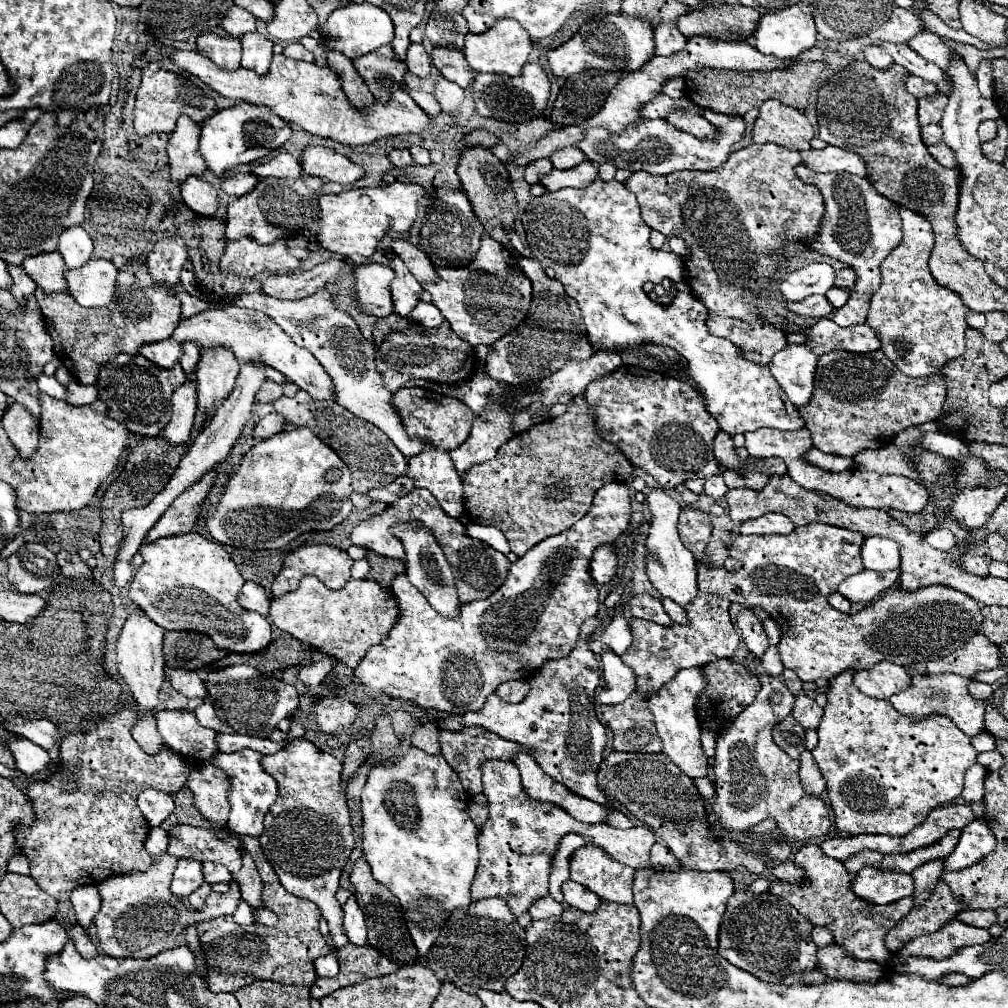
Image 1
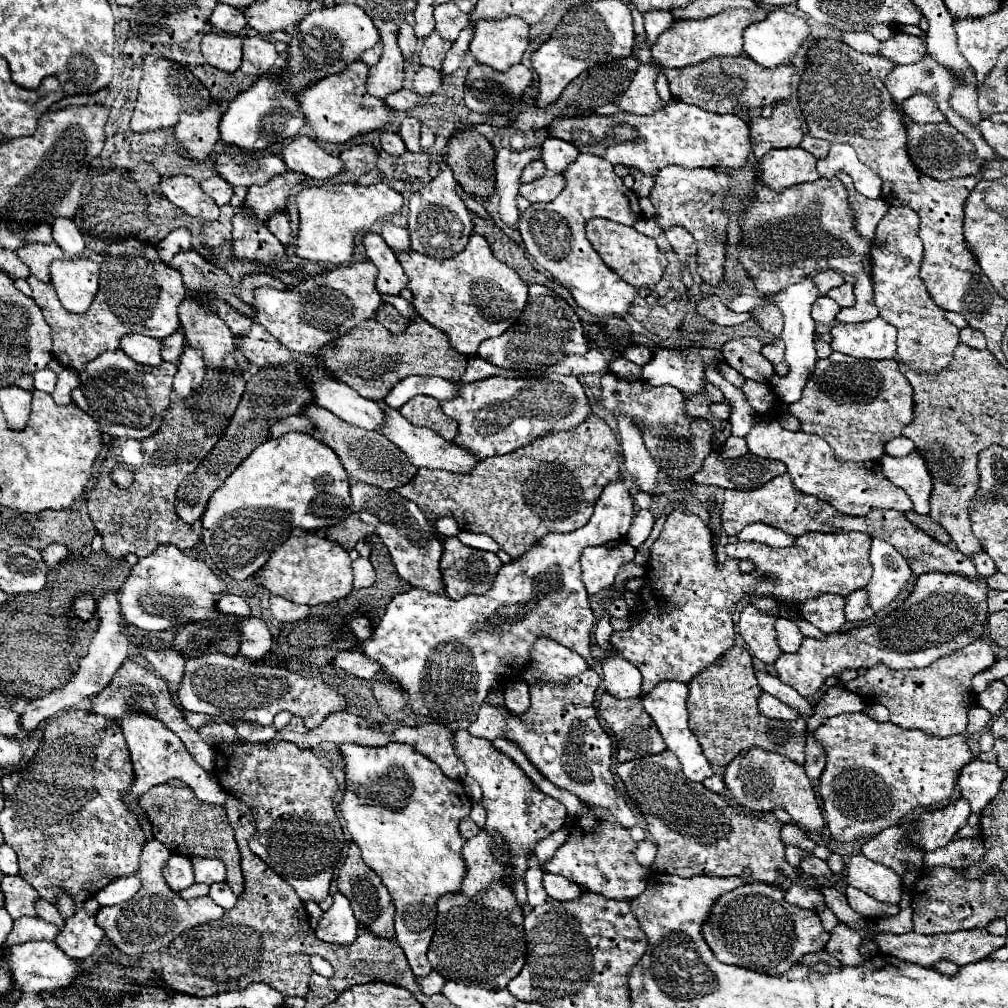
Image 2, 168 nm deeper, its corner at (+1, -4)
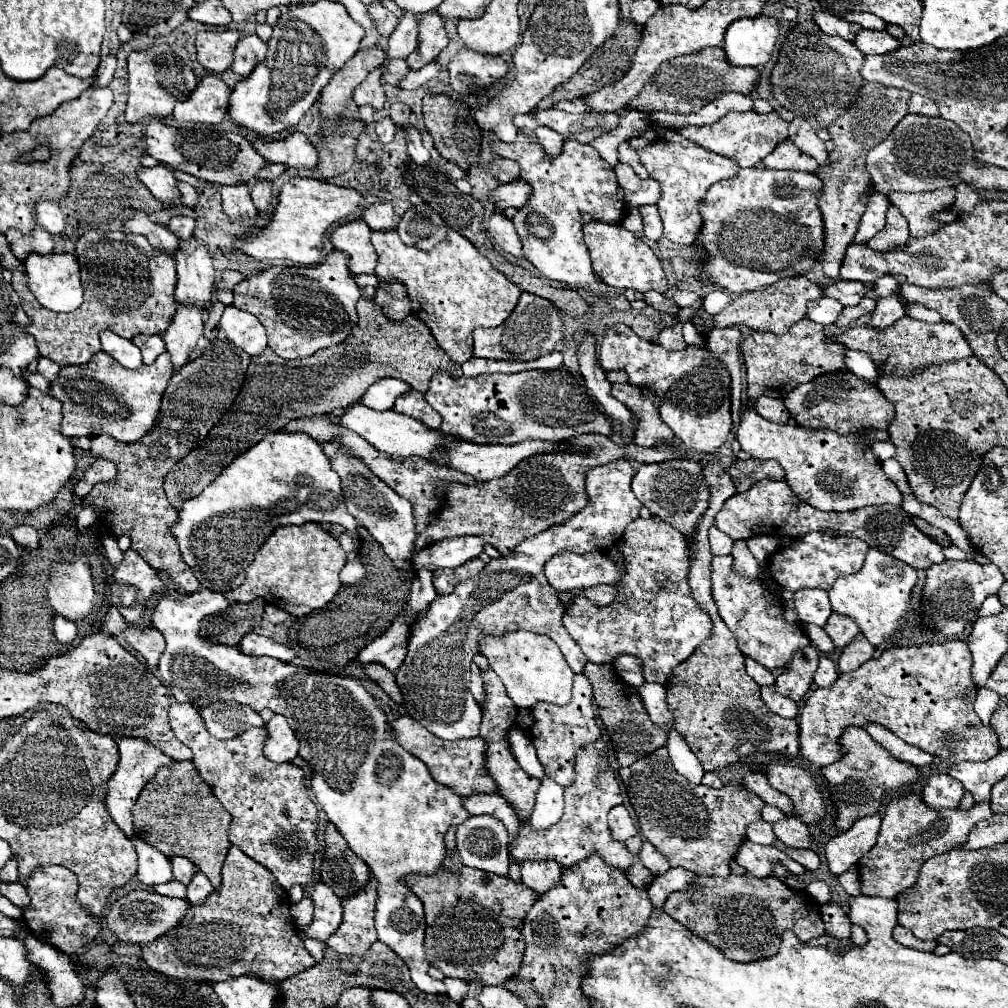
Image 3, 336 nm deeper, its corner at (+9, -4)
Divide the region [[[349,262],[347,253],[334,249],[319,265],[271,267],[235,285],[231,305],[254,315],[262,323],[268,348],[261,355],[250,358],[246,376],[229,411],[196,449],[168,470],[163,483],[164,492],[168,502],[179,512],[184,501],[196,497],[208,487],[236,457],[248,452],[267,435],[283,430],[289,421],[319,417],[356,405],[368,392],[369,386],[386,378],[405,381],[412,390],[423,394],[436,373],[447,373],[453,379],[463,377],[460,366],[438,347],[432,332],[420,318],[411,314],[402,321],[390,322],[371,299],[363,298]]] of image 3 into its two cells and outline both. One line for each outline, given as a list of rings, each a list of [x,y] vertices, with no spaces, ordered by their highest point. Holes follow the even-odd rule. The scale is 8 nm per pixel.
[[[333,250],[319,265],[298,267],[271,267],[256,275],[246,277],[235,285],[234,302],[231,305],[254,315],[265,329],[268,348],[284,360],[297,360],[309,357],[320,349],[339,345],[357,325],[359,317],[357,303],[363,298],[361,287],[355,283],[349,268],[350,256]]]
[[[361,298],[358,301],[356,311],[359,317],[357,325],[339,345],[320,349],[319,352],[309,357],[301,357],[297,360],[284,360],[270,348],[265,349],[261,355],[250,358],[246,376],[229,411],[220,418],[220,421],[210,430],[204,441],[196,446],[196,449],[190,451],[186,457],[168,470],[163,488],[170,504],[180,512],[184,501],[196,497],[216,480],[216,477],[232,461],[235,461],[236,457],[248,452],[267,435],[283,430],[289,421],[303,417],[319,417],[356,405],[368,392],[369,386],[375,385],[378,381],[390,377],[400,379],[411,385],[412,390],[416,389],[423,394],[428,390],[430,380],[436,373],[447,373],[453,379],[463,377],[460,366],[453,363],[448,354],[438,347],[428,326],[416,315],[407,315],[404,320],[396,323],[390,322],[381,313],[380,308],[368,298]]]

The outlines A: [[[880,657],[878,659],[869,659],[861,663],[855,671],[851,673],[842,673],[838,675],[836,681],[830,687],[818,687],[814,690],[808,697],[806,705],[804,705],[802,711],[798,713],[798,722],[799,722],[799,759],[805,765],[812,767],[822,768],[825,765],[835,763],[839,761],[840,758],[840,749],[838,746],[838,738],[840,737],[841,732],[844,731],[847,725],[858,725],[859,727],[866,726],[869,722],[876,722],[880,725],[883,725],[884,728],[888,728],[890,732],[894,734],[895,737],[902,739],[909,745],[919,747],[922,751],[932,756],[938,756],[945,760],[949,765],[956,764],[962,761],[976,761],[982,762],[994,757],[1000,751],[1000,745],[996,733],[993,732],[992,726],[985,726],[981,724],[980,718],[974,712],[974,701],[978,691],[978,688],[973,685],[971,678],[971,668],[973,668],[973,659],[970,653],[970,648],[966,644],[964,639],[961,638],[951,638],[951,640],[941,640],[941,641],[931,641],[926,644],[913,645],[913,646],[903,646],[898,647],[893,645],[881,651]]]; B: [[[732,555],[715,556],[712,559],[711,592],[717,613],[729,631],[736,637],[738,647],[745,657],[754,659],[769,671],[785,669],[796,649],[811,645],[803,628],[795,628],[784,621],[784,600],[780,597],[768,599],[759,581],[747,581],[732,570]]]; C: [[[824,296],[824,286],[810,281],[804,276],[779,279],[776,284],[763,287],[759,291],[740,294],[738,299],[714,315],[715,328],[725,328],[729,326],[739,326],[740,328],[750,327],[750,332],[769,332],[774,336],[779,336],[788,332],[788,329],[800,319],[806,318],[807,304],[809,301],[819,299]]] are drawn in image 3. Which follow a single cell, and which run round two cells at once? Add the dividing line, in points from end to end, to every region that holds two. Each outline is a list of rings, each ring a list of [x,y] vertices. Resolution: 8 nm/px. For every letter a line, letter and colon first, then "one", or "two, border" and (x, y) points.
A: one
B: one
C: one

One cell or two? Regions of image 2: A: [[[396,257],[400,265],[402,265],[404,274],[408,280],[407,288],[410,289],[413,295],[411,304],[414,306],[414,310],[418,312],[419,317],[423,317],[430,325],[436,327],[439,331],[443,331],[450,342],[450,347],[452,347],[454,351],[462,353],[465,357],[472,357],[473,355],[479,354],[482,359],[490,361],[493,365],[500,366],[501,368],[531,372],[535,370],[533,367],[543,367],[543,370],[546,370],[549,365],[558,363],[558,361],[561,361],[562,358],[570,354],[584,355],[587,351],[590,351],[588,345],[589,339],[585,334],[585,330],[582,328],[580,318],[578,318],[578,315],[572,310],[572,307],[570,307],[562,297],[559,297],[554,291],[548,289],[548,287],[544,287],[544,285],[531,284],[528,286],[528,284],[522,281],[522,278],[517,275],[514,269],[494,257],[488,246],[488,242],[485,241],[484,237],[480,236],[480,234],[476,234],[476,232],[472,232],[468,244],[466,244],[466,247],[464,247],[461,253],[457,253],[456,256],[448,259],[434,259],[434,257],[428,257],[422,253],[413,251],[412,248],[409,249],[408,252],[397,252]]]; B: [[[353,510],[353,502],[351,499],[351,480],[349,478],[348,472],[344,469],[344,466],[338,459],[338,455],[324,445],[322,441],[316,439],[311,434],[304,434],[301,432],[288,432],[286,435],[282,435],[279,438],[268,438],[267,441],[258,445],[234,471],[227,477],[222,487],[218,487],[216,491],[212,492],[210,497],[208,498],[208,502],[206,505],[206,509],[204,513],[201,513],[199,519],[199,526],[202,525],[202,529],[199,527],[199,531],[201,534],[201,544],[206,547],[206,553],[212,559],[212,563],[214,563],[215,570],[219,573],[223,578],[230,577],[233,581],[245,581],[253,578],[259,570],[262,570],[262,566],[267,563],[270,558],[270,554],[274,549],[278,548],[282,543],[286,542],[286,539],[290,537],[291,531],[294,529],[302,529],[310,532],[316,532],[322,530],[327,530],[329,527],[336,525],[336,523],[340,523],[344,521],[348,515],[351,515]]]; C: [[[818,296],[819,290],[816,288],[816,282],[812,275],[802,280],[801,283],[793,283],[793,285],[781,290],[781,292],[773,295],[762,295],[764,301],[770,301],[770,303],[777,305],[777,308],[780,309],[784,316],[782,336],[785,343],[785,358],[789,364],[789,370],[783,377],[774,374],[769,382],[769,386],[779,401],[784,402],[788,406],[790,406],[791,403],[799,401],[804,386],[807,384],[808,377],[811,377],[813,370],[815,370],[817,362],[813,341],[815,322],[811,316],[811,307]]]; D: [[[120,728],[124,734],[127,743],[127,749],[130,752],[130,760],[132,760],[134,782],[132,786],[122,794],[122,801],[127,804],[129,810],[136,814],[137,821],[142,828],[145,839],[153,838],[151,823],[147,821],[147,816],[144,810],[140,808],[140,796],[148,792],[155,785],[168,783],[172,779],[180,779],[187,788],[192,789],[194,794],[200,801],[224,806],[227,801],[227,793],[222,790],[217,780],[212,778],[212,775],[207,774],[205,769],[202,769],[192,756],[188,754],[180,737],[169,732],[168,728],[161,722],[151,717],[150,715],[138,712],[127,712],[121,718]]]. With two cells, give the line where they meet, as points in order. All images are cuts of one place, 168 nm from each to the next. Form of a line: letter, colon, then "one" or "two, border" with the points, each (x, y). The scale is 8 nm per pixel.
A: two, border (529, 286), (527, 299), (519, 315), (500, 334), (486, 338), (476, 349), (477, 353)
B: one
C: one
D: one

